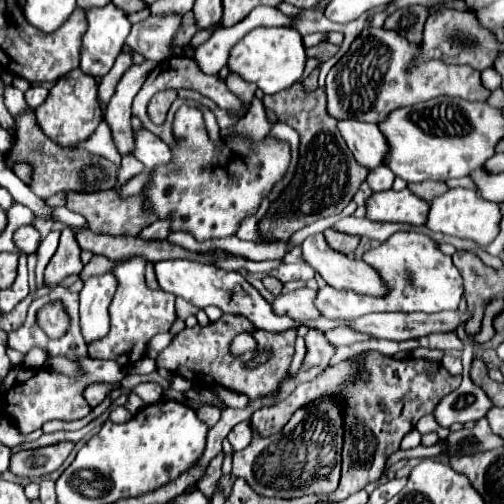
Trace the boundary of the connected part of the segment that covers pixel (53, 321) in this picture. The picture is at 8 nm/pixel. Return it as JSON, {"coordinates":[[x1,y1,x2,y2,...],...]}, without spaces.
{"coordinates":[[60,303,44,307,44,309,38,313,38,323,40,323,40,327,46,331,46,335,52,337,52,339,62,337,62,335,66,333,68,325,70,325,68,315,66,315,66,311,62,309]]}

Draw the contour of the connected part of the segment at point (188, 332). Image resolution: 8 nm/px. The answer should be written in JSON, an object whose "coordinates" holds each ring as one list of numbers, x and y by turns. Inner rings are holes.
{"coordinates":[[222,315,218,321,206,325,206,327,192,327,192,329,184,329,176,335,176,339,156,357,158,367,168,369,174,375,180,375,188,381,192,381,194,385,222,385,230,391,236,393,244,393,250,399,258,399,258,397,268,397,272,393,276,393,284,381,284,377,288,377,288,367,290,367,290,359,294,355,294,339,296,339,296,329,284,331,284,333,268,333,258,327,254,327,246,319,240,315],[240,331,250,331,256,337,258,347,254,353,245,353,241,357,234,358,230,355,230,341,240,333],[264,350,270,350,274,353,274,357,260,365,258,369,246,369,246,363,255,355]]}

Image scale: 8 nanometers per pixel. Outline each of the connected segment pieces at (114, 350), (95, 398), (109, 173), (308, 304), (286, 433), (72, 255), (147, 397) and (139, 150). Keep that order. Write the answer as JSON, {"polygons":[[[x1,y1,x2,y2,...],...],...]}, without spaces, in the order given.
{"polygons":[[[130,257,112,269,112,273,116,275,116,281,118,281,118,289,116,289,116,295,110,305,110,319,112,319,112,327,108,333,110,337,106,335,102,341,92,343,88,347,90,357,112,359,112,361,118,361,118,365,122,365,124,369,128,369,130,365,134,365,136,361,146,357,148,341,156,333,170,331,170,327,176,319,174,297,164,291,150,291,146,287,146,281,144,281,146,263,148,261,144,257]],[[100,383,100,385,90,385,90,387,86,387,84,397,86,397,86,401,88,401,92,407,96,407,96,405,102,403,102,401,106,399,106,395,108,395,110,391,114,391,114,389,120,389,120,383]],[[28,109,30,113,22,115,20,119,16,119,18,131,16,131,16,145,10,151,10,155,6,157,6,163,12,165,14,161,28,161,34,167,34,179,30,189,42,197,48,199,50,195,58,193,58,191,100,191,100,189,114,189,116,187,116,165,110,163,108,159,102,159,98,155,88,153,86,149,78,149,78,147,58,147,58,143,50,141,42,129,36,123,34,111]],[[296,289,288,295,276,297,272,307,278,315,288,315,296,321,318,319,322,313,318,313,318,307,314,305,314,297,316,297,316,291,312,289]],[[338,397,314,401,314,405,298,409,274,435,262,437,252,427,250,445,234,453,232,475,256,481,256,493,266,497,292,499,308,493,332,493,340,481,342,437,342,401,338,401]],[[64,229,60,235,60,245,54,257,50,259,46,273,44,273,44,283,46,285,56,285,62,279,70,275,78,275,82,271,82,261,80,261,80,245,76,243,76,237,70,229]],[[140,383,138,387,134,387,132,389,138,397,142,397,142,401,146,403,146,405,154,405,154,403,158,403,158,401,162,401,164,399,164,389,162,389,162,385,158,385,158,383]],[[142,129,142,131,136,131,134,157,140,163,144,163,148,171,154,171,158,165,170,163,170,147,162,139,158,139,154,133]]]}

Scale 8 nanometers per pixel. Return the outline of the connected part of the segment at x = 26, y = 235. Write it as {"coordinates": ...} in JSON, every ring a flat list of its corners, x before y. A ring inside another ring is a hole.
{"coordinates":[[22,225,20,229,14,231,14,243,20,251,24,253,34,253,38,249,40,243,40,233,32,227,32,225]]}

